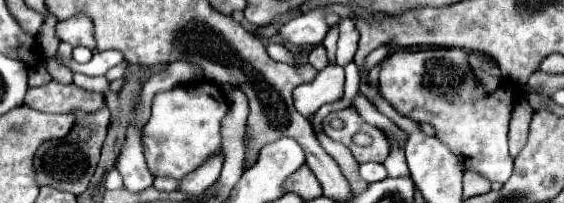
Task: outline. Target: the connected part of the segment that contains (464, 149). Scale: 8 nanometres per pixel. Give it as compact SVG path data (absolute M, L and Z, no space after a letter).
M427 48L427 50L395 50L381 60L379 70L379 92L381 96L403 116L419 122L433 124L437 128L437 138L447 144L447 148L459 158L463 170L475 170L489 178L491 182L507 182L513 172L513 158L507 150L507 122L511 114L511 102L523 92L509 82L503 82L499 90L485 96L475 86L471 70L467 70L467 52L463 48Z

